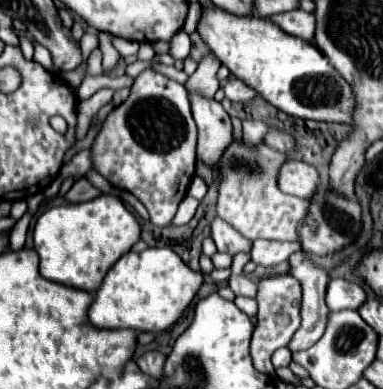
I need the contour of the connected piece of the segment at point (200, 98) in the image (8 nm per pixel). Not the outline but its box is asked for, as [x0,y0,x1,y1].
[189,92,233,168]

